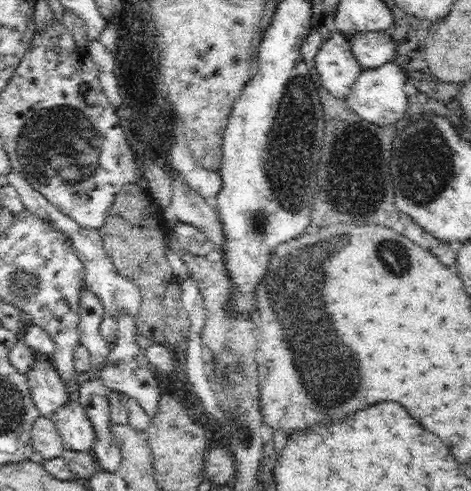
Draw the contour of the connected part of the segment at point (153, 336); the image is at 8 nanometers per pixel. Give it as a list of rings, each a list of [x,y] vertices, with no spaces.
[[[140,184],[127,185],[114,201],[105,226],[98,230],[101,234],[103,247],[114,263],[117,272],[124,276],[124,278],[137,284],[143,294],[142,308],[139,319],[136,322],[137,335],[148,338],[148,340],[155,342],[156,345],[163,343],[163,332],[166,320],[163,292],[166,290],[168,284],[175,279],[175,274],[173,273],[173,268],[168,256],[168,253],[170,253],[168,249],[168,235],[173,232],[174,228],[168,226],[164,218],[164,209],[163,218],[159,219],[155,216],[155,212],[158,212],[156,209],[159,206],[164,207],[157,202],[156,198],[151,195],[147,188],[142,187]]]

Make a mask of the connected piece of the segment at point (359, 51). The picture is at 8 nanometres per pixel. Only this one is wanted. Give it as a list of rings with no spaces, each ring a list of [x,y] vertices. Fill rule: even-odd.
[[[395,31],[360,32],[349,37],[352,53],[366,69],[381,68],[384,64],[394,63],[396,60],[396,34]]]

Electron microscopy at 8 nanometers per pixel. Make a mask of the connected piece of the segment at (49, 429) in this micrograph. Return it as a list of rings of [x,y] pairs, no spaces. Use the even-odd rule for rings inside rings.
[[[38,417],[35,420],[31,432],[31,445],[34,447],[34,452],[40,454],[44,462],[62,457],[65,449],[57,426],[51,418],[46,417]]]

